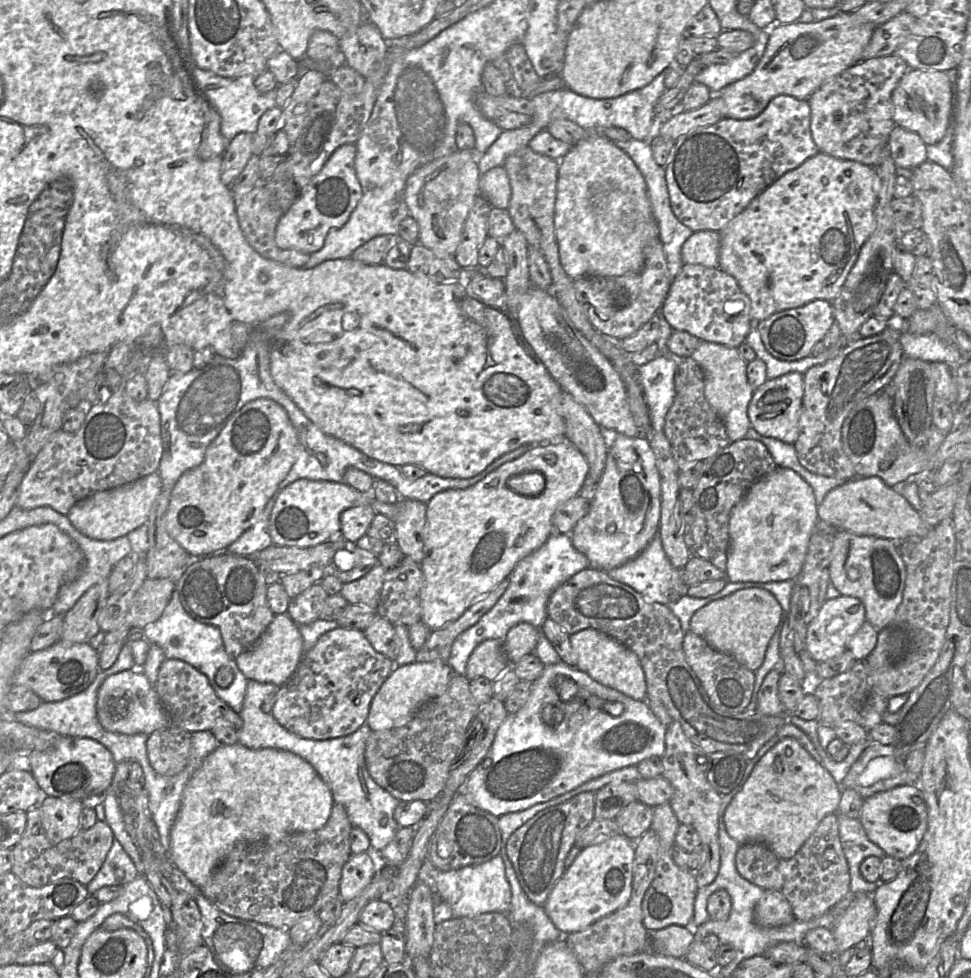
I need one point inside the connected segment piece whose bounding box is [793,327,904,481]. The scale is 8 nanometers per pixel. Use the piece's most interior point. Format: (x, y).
(865, 366)

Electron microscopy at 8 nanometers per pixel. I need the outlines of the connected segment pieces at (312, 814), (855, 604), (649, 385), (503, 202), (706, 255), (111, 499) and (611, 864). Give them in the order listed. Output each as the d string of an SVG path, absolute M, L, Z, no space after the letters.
M238 742L231 745L219 744L218 747L203 760L201 766L185 785L180 808L170 831L171 862L199 889L200 894L204 896L202 890L207 884L211 874L238 843L274 844L295 833L319 830L328 822L334 804L333 795L329 786L316 772L314 767L302 757L289 751L273 748L250 749Z
M840 595L826 600L818 615L808 624L806 649L817 663L838 657L847 650L848 641L865 621L865 607L858 598Z
M670 353L658 354L652 361L637 368L651 427L656 432L663 432L666 414L676 396L674 377L680 359Z
M503 166L492 168L481 176L479 195L483 196L492 208L508 208L511 188L507 172Z
M708 230L693 232L682 245L681 260L683 264L716 268L719 266L719 246L719 232Z
M157 472L117 488L98 491L77 502L68 512L71 524L82 534L95 540L113 540L128 535L145 524L162 491Z
M622 834L583 848L550 892L544 909L563 934L584 930L597 920L623 908L632 893L635 841Z

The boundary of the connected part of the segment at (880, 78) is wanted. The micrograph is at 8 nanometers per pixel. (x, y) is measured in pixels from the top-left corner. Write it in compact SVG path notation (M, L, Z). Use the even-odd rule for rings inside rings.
M896 54L863 60L815 90L807 100L810 131L819 152L877 167L886 155L889 136L895 126L892 92L909 69Z

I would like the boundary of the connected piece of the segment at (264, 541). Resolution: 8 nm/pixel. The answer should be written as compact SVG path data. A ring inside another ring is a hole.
M277 488L258 521L227 547L228 552L236 555L251 556L273 544L269 533L269 522L271 511L280 493L281 491L278 491Z

